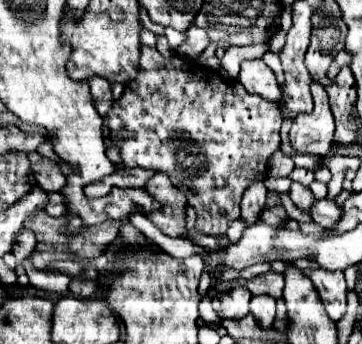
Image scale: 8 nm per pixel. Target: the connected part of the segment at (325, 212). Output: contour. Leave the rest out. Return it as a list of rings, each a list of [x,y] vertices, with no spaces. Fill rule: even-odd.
[[[329,198],[315,200],[313,206],[311,206],[311,210],[309,210],[309,216],[311,216],[311,220],[315,224],[323,226],[325,230],[329,230],[341,218],[341,206],[337,206],[335,200],[329,200]]]

